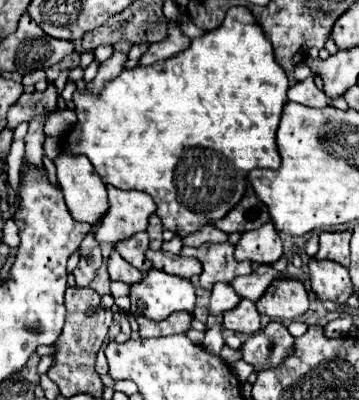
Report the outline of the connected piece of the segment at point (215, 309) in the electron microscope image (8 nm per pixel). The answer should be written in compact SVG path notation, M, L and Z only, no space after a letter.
M220 283L220 285L216 285L216 289L212 289L208 311L210 313L226 313L232 307L236 307L238 301L240 301L240 297L236 295L236 291L228 283Z

